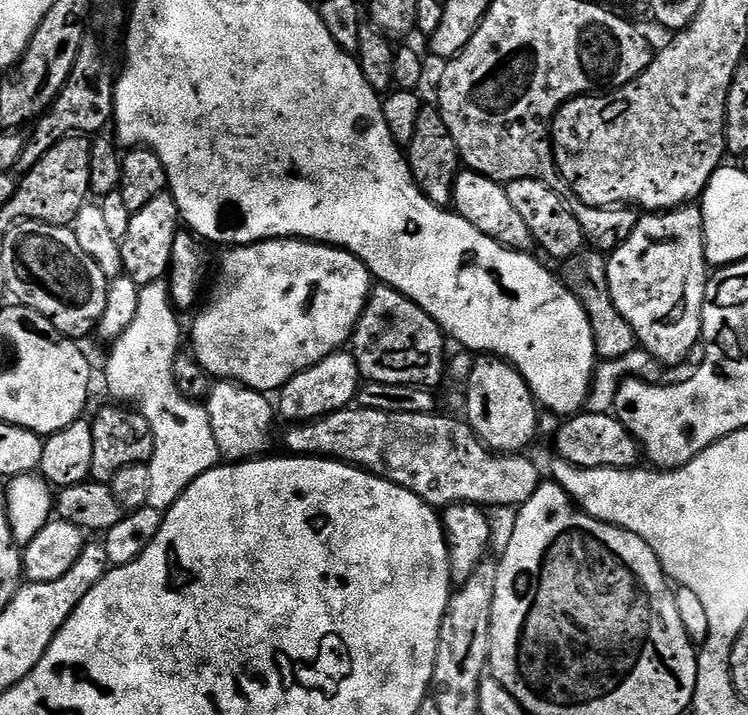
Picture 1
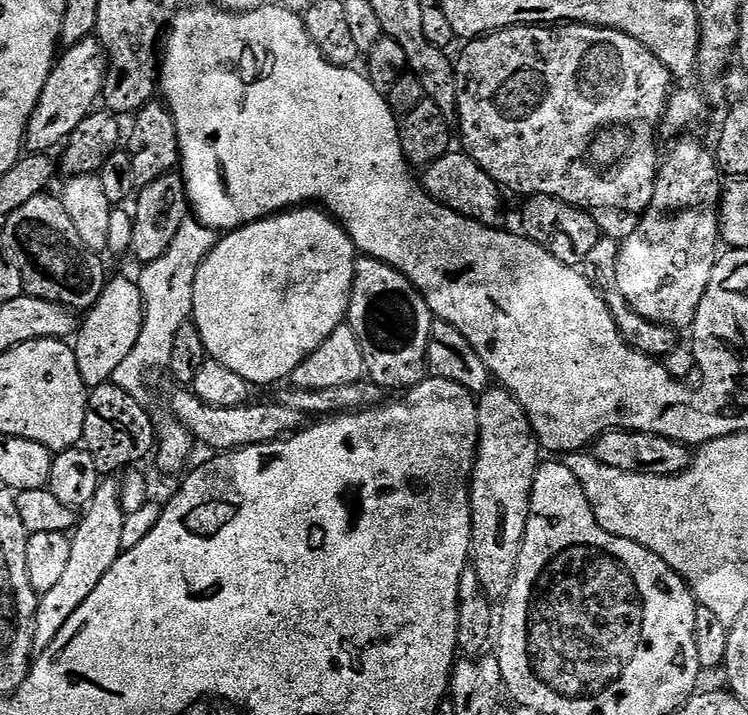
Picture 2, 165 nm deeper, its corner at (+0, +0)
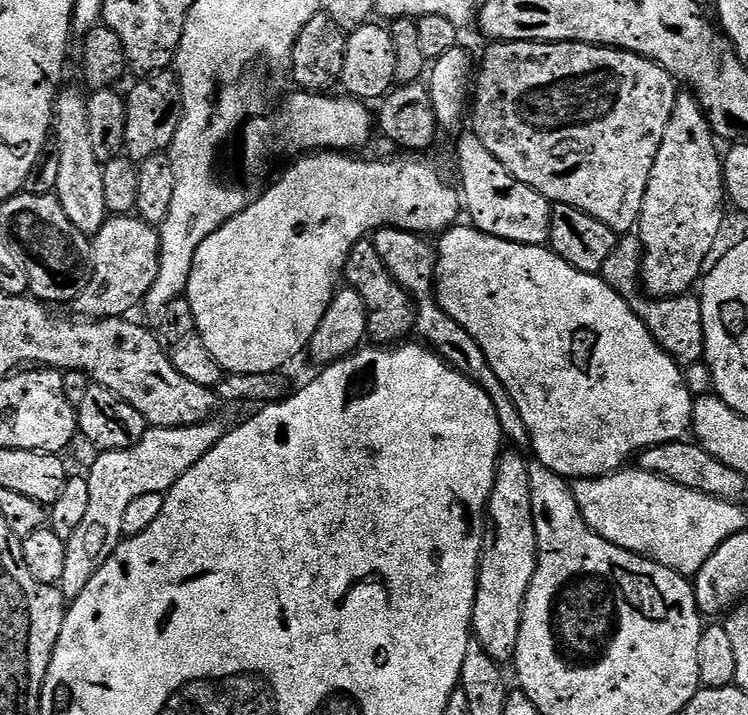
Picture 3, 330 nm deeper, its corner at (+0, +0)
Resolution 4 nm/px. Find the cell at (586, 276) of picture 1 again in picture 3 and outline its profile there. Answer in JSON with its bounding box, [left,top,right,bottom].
[602,235,706,370]

